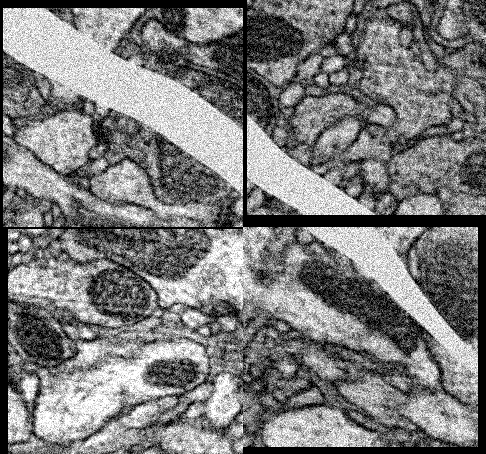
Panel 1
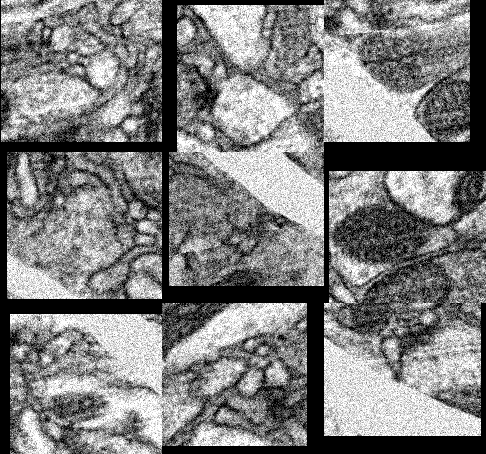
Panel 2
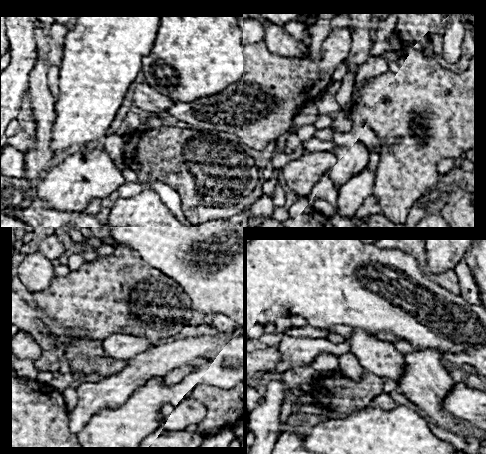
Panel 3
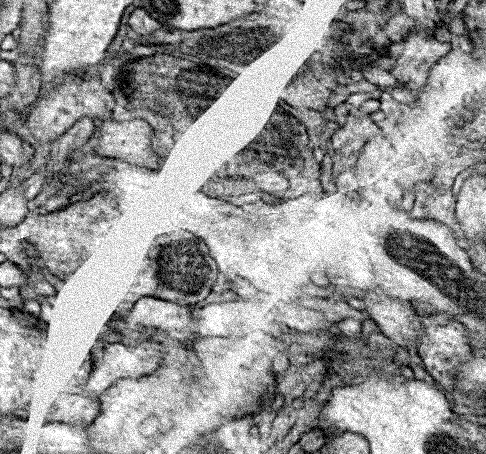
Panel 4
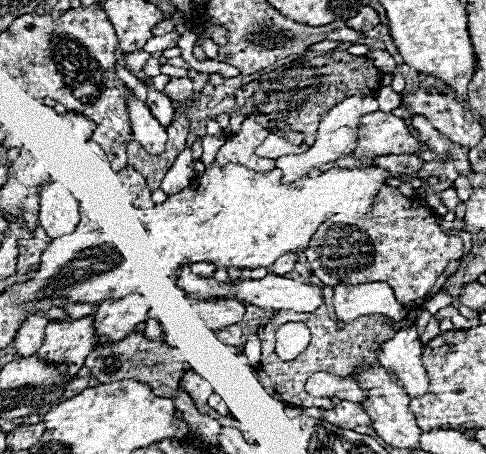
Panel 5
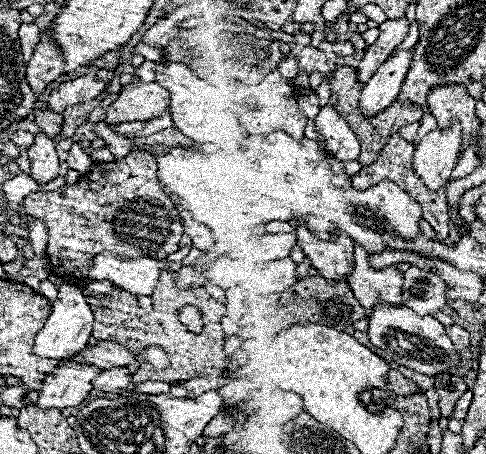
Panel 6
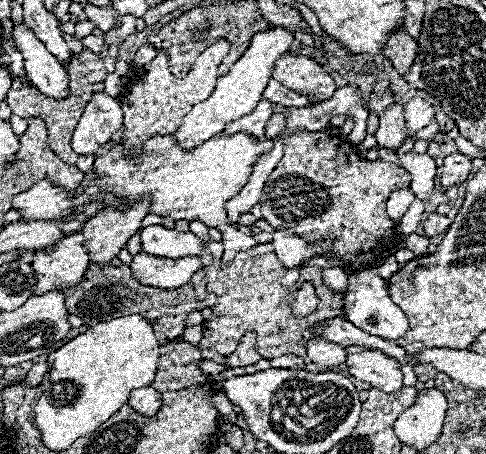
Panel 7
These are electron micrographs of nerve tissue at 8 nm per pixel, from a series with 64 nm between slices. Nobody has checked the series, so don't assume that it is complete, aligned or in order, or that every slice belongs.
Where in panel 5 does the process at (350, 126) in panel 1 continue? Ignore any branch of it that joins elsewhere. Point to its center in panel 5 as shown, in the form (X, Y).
(162, 109)

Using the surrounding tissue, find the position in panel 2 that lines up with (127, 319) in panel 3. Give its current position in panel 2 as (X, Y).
(11, 124)

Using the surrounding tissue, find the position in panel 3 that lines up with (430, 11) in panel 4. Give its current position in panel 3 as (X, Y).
(364, 30)

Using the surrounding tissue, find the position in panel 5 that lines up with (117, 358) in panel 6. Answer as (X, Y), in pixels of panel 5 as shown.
(354, 390)

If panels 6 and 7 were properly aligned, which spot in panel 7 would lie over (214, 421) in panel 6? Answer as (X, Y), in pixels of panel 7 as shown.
(221, 395)

